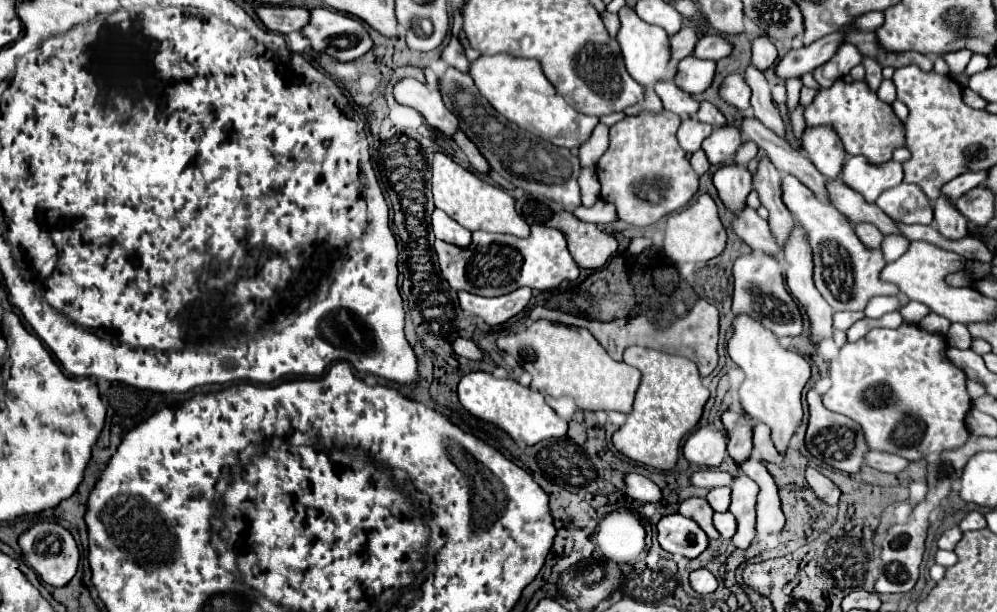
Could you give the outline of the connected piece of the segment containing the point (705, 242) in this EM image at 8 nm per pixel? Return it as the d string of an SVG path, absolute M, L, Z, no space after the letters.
M699 195L699 199L669 215L665 223L665 239L663 239L663 253L675 264L705 263L717 257L725 247L725 229L717 215L717 205L709 195Z

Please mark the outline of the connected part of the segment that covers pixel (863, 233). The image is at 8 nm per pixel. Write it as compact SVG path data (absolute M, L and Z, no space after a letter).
M857 223L855 225L855 235L861 239L861 243L867 247L867 249L879 249L881 247L881 241L883 241L883 235L881 231L871 225L871 223Z

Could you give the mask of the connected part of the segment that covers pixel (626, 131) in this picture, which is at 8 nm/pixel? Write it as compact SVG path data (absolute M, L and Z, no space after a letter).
M661 111L659 115L641 113L637 117L625 117L623 121L611 127L611 143L597 163L597 177L601 183L601 197L603 201L615 205L619 221L639 229L653 225L661 217L685 207L691 201L691 197L697 193L699 177L691 169L689 161L685 159L685 151L679 147L675 139L679 125L681 125L681 117L675 117L669 111Z

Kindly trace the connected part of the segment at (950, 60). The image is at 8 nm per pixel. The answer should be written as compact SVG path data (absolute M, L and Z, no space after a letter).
M963 49L963 51L955 51L955 53L943 55L943 61L949 65L949 71L951 71L951 73L959 73L959 71L963 71L963 67L969 63L971 55L973 55L971 51Z

